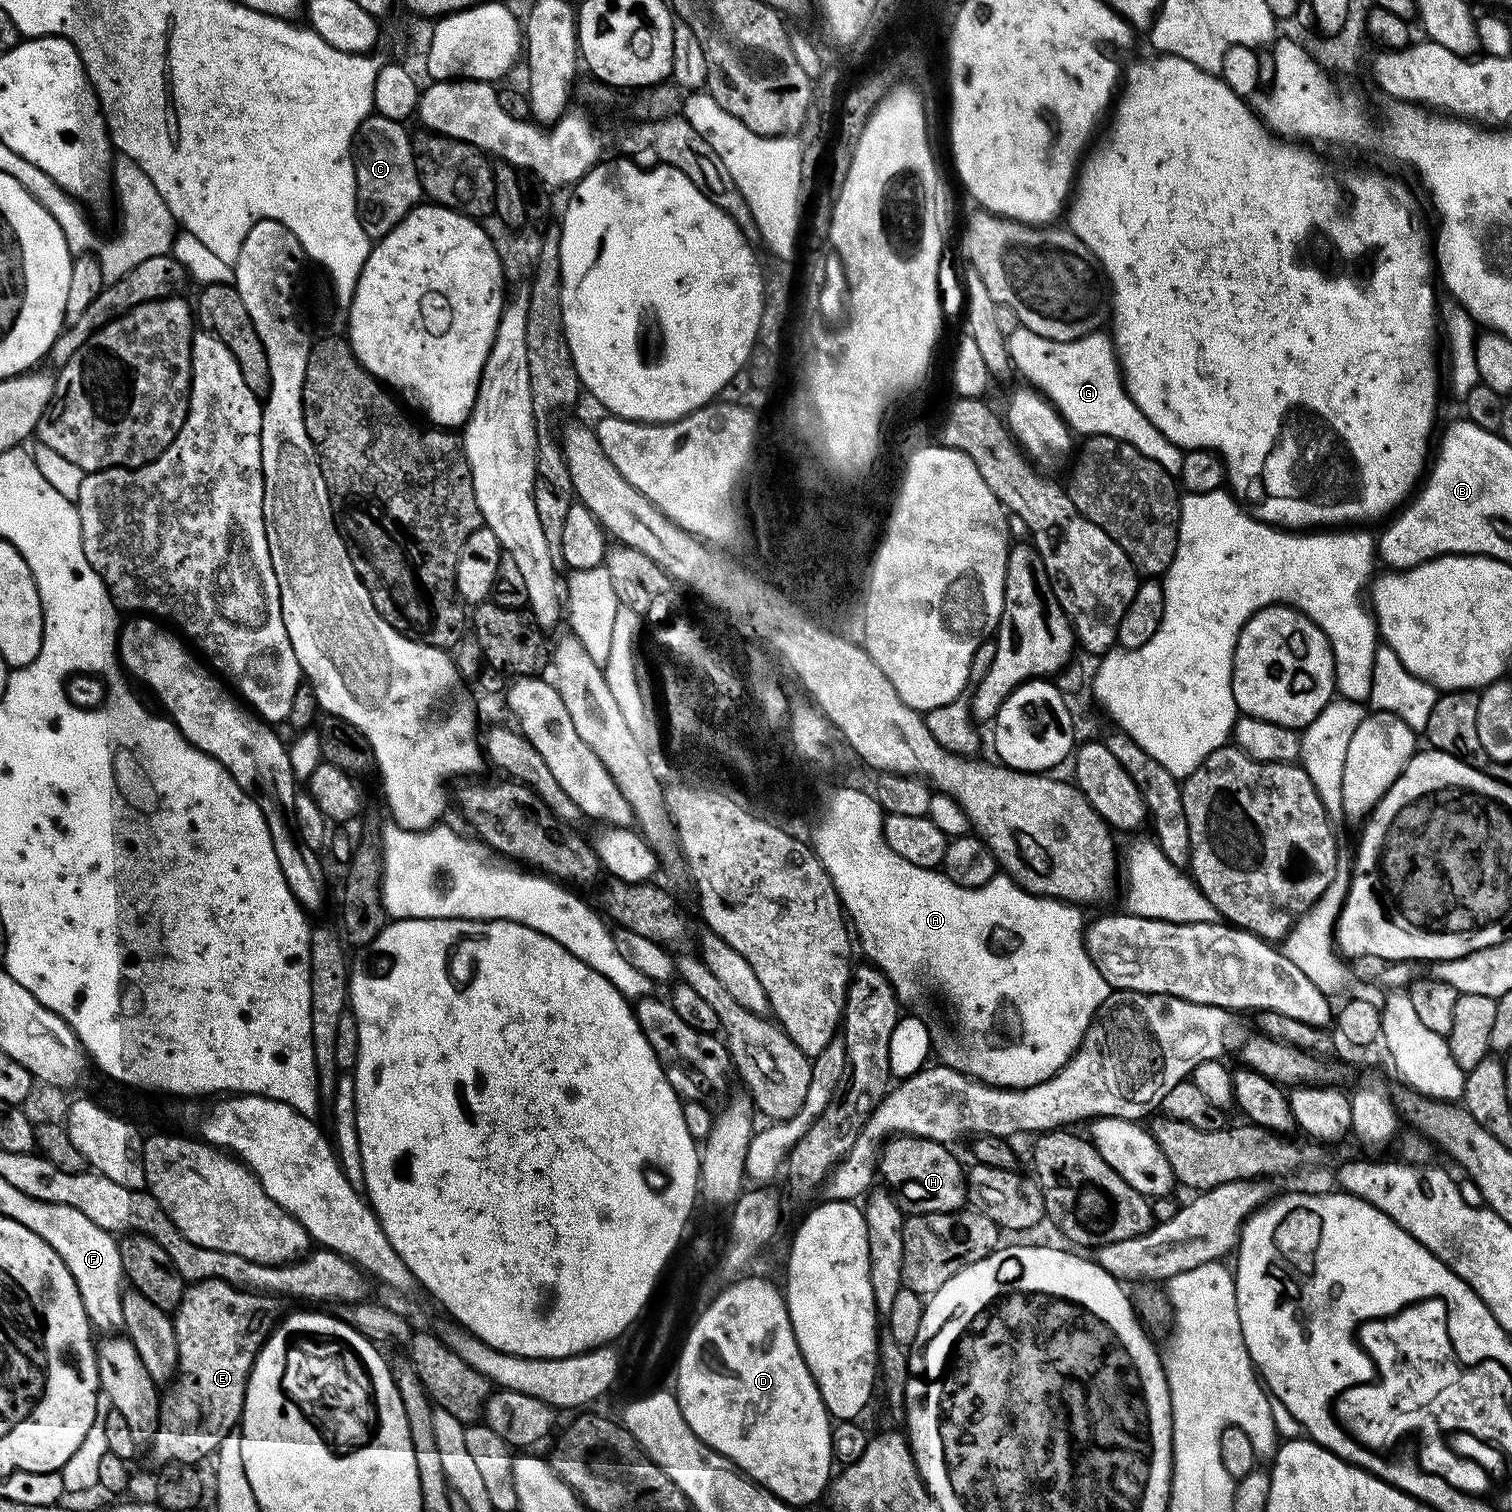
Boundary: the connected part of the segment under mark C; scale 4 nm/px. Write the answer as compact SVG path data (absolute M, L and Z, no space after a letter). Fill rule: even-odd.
M369 114L360 124L354 141L354 163L356 165L356 191L359 199L368 204L376 203L380 208L360 208L362 230L369 238L390 234L394 226L406 218L409 208L422 200L420 172L416 169L414 140L403 123L385 116ZM388 207L388 208L384 208Z

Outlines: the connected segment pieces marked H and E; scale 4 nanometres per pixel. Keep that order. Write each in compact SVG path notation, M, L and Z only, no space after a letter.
M894 1136L883 1145L878 1161L879 1179L886 1185L898 1206L908 1216L935 1212L958 1212L968 1200L965 1165L960 1165L953 1149L921 1136Z
M198 1280L189 1283L182 1294L182 1302L176 1308L172 1316L172 1325L174 1326L174 1334L178 1342L178 1362L176 1363L176 1374L171 1381L170 1387L163 1393L160 1401L160 1425L154 1434L150 1451L156 1460L160 1460L161 1465L170 1463L177 1464L194 1464L199 1465L200 1460L204 1460L215 1453L216 1448L222 1442L222 1438L226 1438L226 1434L230 1434L230 1430L237 1427L240 1423L240 1418L244 1414L244 1399L246 1398L246 1386L248 1385L248 1375L252 1373L252 1367L256 1361L256 1355L260 1353L260 1347L268 1338L268 1333L273 1328L277 1327L278 1321L281 1319L282 1311L280 1312L281 1301L271 1294L262 1292L248 1292L244 1288L236 1288L232 1284L228 1284L224 1280Z

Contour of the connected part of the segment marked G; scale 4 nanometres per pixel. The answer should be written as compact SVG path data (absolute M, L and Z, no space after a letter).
M1018 328L1008 337L1008 353L1012 367L1025 376L1033 389L1039 390L1044 399L1060 413L1064 423L1081 437L1109 436L1130 442L1134 450L1142 450L1146 458L1154 458L1167 472L1179 473L1184 452L1163 436L1134 406L1124 389L1120 362L1112 341L1103 331L1097 330L1070 342L1054 342L1042 338L1029 328Z

